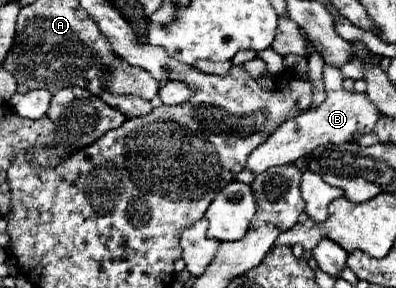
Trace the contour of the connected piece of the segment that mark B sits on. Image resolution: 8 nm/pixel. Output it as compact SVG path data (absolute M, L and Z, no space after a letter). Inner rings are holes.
M325 64L323 66L323 78L325 78L325 92L327 100L317 108L309 112L301 112L297 118L283 122L263 146L255 148L247 160L247 168L251 168L255 174L261 174L269 166L279 166L279 164L293 164L295 160L303 158L305 154L311 154L315 146L321 146L325 142L349 142L353 136L359 132L371 132L377 118L379 110L375 110L373 102L367 98L367 94L357 94L357 92L345 92L341 90L341 70L337 66Z

